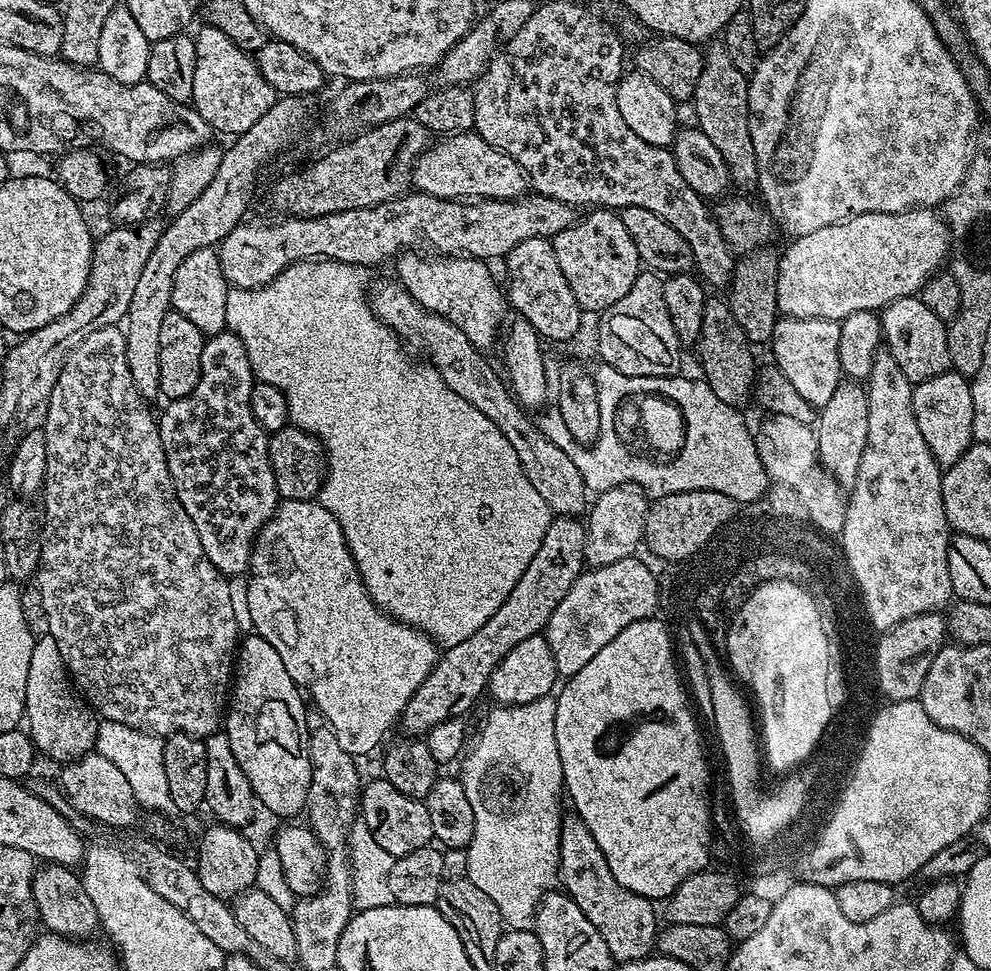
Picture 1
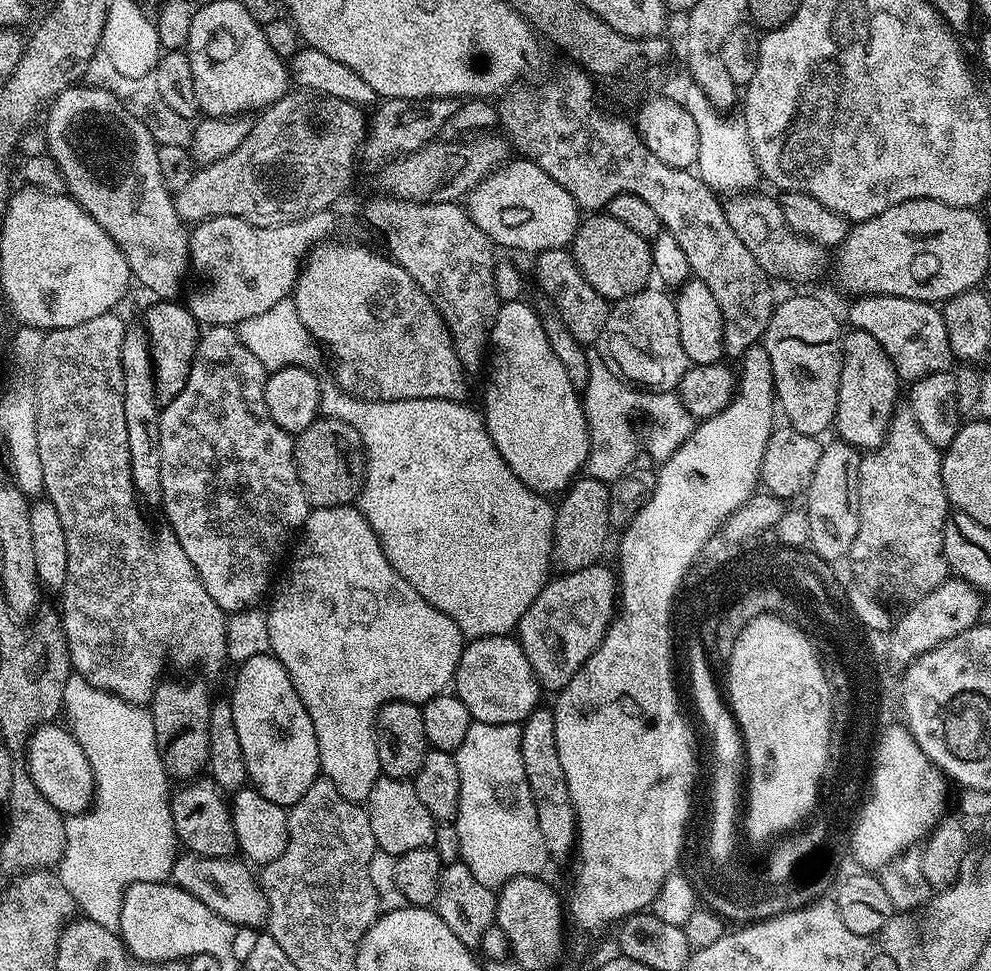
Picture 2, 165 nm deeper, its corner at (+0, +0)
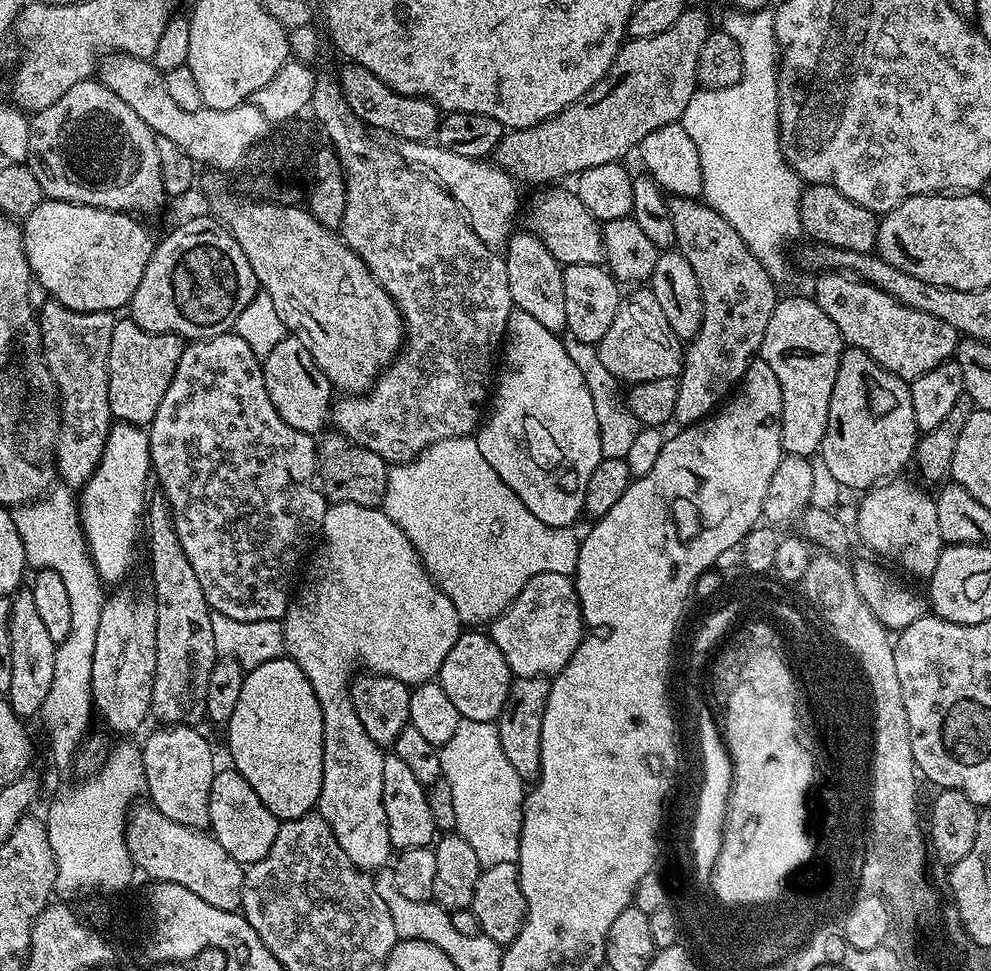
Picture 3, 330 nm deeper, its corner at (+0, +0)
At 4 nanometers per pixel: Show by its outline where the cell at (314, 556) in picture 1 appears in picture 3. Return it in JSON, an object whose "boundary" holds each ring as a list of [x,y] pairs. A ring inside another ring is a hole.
{"boundary":[[[350,502],[341,504],[329,503],[326,510],[326,518],[320,527],[318,537],[318,547],[315,549],[310,563],[307,565],[308,577],[304,580],[304,585],[298,588],[294,599],[289,603],[286,614],[282,621],[284,627],[284,651],[287,659],[294,661],[300,667],[302,674],[310,678],[310,686],[314,686],[314,694],[318,698],[318,706],[322,706],[322,734],[324,735],[324,757],[322,758],[322,790],[320,791],[320,802],[318,805],[318,815],[334,830],[334,838],[338,838],[338,846],[346,850],[346,858],[354,862],[354,866],[369,874],[385,867],[393,859],[394,849],[390,842],[390,830],[386,826],[386,810],[382,802],[382,762],[385,753],[381,745],[375,744],[362,730],[362,722],[358,722],[358,714],[354,714],[354,702],[352,701],[351,683],[354,679],[354,673],[357,670],[363,670],[368,674],[377,676],[389,676],[398,678],[403,684],[415,686],[417,684],[427,684],[433,678],[439,677],[442,662],[446,662],[446,654],[450,654],[450,646],[458,642],[462,631],[462,625],[458,614],[454,610],[454,602],[446,598],[446,594],[435,584],[424,568],[424,563],[420,561],[420,555],[416,552],[416,547],[402,534],[402,530],[391,520],[380,508],[367,508],[358,506]]]}

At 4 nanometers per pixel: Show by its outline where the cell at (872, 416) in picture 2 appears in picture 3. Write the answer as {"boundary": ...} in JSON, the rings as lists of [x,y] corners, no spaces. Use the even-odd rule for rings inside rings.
{"boundary":[[[848,346],[845,347],[842,358],[838,362],[838,374],[834,378],[834,390],[830,390],[830,410],[826,418],[826,434],[822,434],[822,442],[820,443],[819,459],[824,459],[824,468],[841,484],[844,488],[860,488],[859,490],[871,490],[893,478],[899,477],[904,467],[913,463],[916,455],[916,442],[918,439],[918,429],[914,422],[914,402],[912,401],[912,390],[909,381],[898,378],[894,374],[890,374],[890,370],[886,370],[882,366],[878,366],[878,362],[874,362],[874,358],[870,358],[870,354],[866,354],[862,350]]]}

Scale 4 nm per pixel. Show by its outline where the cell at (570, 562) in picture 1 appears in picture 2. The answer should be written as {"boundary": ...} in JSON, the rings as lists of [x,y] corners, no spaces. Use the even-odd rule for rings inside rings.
{"boundary":[[[584,474],[572,481],[566,491],[559,497],[555,505],[554,526],[552,527],[552,561],[567,574],[574,570],[588,568],[597,563],[604,552],[604,543],[608,540],[608,497],[610,488],[605,481],[595,480],[593,476]]]}

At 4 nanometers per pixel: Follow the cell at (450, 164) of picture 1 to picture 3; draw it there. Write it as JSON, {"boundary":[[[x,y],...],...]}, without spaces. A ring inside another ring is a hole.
{"boundary":[[[552,186],[547,189],[549,191],[545,196],[540,196],[532,204],[532,209],[528,212],[527,227],[535,234],[539,240],[546,246],[546,250],[550,250],[550,254],[554,254],[554,258],[561,266],[566,264],[598,264],[603,265],[604,259],[604,233],[602,231],[601,221],[594,218],[594,214],[590,214],[590,210],[586,210],[586,206],[582,206],[582,202],[576,197],[575,191],[568,192],[564,186]]]}

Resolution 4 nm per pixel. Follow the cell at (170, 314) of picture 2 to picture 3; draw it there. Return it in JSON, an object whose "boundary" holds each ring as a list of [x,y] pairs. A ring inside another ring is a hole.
{"boundary":[[[130,318],[117,319],[114,334],[110,334],[108,355],[108,389],[113,421],[141,426],[152,423],[154,414],[158,414],[158,406],[162,406],[162,397],[166,390],[170,390],[185,343],[182,336],[147,332]]]}

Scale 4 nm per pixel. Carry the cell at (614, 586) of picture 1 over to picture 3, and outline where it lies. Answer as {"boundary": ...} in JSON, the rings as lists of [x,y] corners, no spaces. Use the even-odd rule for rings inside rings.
{"boundary":[[[538,574],[538,578],[530,578],[526,586],[514,598],[514,602],[501,612],[497,620],[490,625],[490,635],[493,642],[502,650],[502,658],[510,666],[513,677],[534,678],[535,676],[553,677],[561,672],[570,662],[574,650],[578,650],[585,634],[584,615],[580,609],[580,599],[572,576],[566,574]]]}

